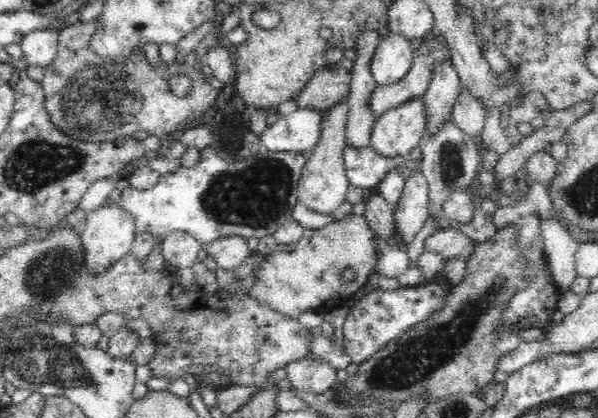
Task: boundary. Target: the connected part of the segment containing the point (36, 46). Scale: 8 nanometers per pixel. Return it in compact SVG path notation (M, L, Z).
M35 29L21 39L23 59L33 67L51 66L58 53L58 38L60 33L54 29Z

